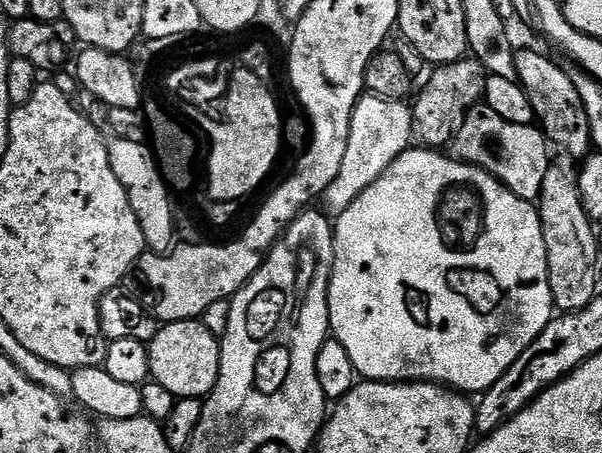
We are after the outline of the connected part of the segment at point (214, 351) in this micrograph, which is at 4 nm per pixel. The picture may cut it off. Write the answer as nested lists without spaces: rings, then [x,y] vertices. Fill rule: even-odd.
[[[201,321],[165,323],[148,343],[148,349],[150,351],[150,372],[153,381],[159,382],[164,388],[168,388],[168,392],[172,392],[175,399],[205,399],[210,391],[213,390],[218,379],[222,347],[215,334],[204,326]]]

